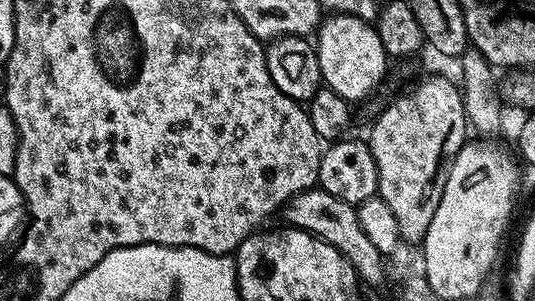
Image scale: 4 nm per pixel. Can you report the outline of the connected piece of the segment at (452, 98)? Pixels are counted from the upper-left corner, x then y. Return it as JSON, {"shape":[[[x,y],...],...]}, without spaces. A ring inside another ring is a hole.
{"shape":[[[435,75],[432,79],[423,79],[416,87],[399,95],[379,116],[371,127],[369,146],[373,153],[373,161],[377,165],[377,181],[380,199],[389,205],[393,217],[397,219],[400,240],[418,244],[429,229],[429,221],[433,221],[433,213],[437,213],[437,205],[441,201],[441,193],[445,189],[447,175],[455,164],[459,150],[469,139],[469,124],[463,108],[463,93],[447,79]]]}

